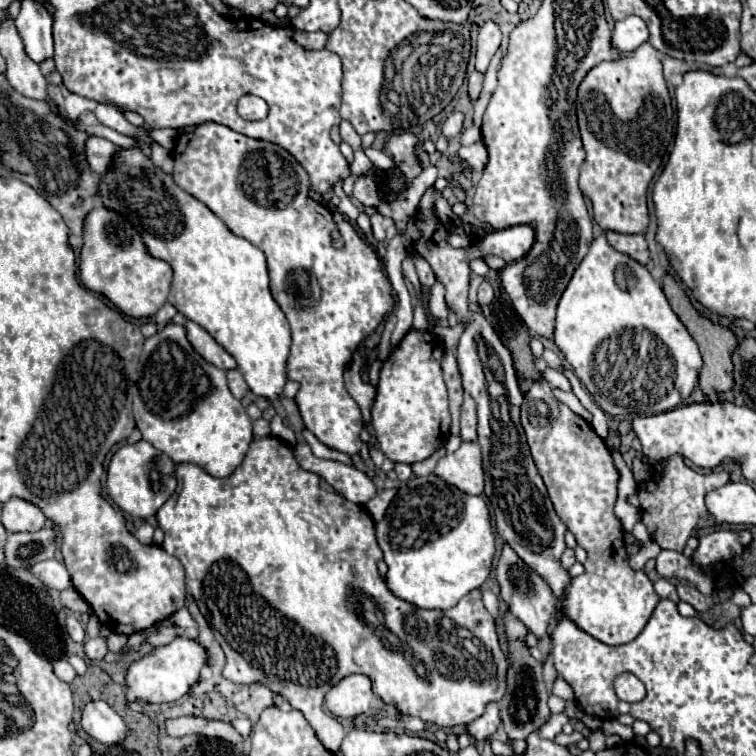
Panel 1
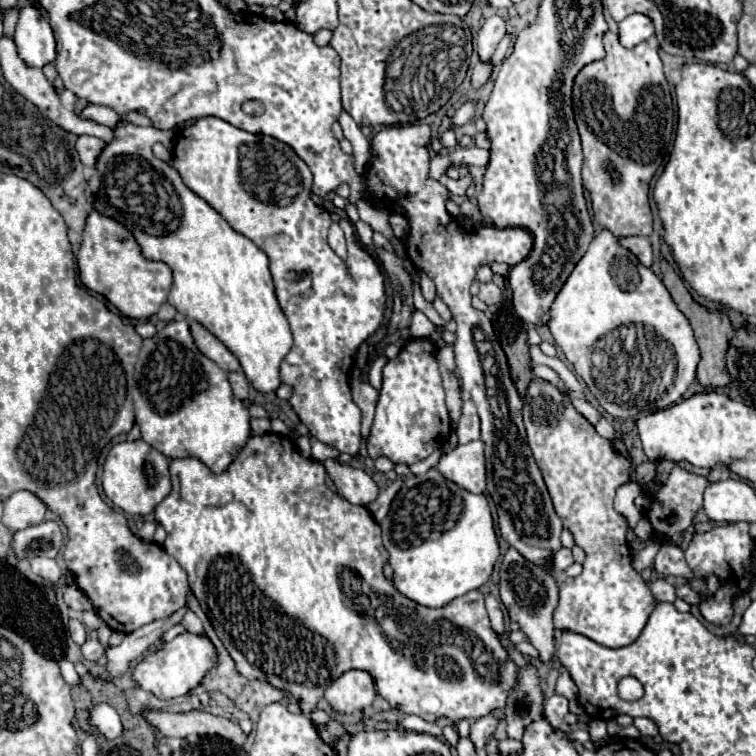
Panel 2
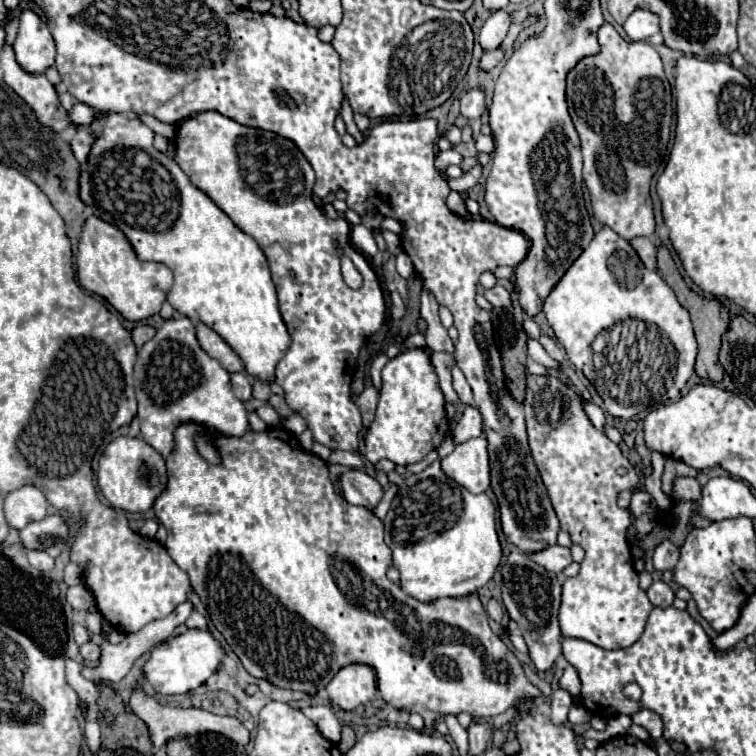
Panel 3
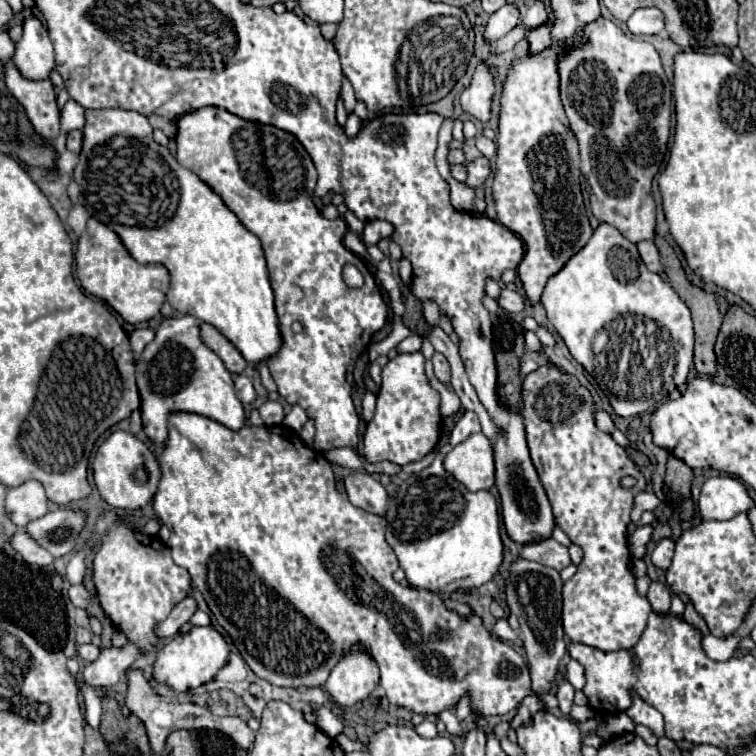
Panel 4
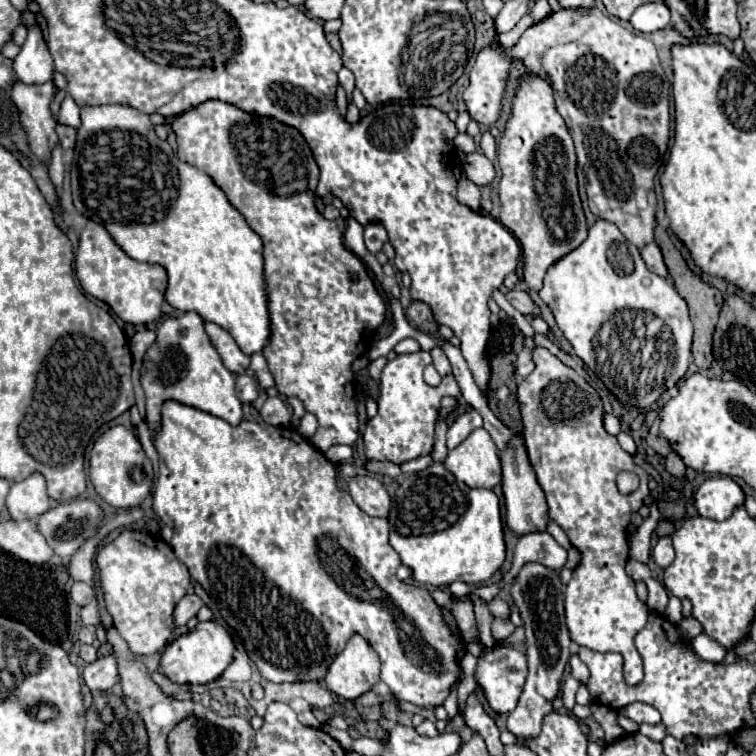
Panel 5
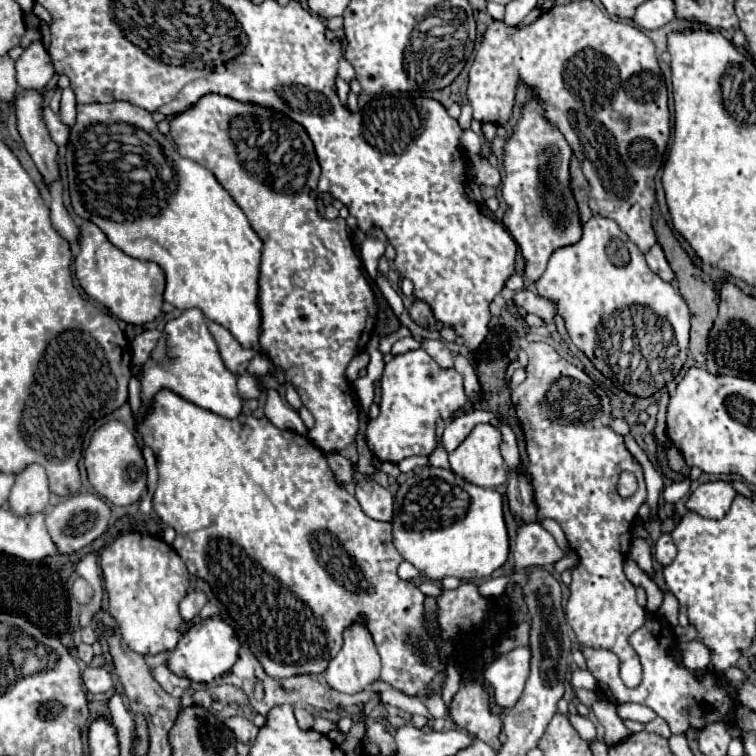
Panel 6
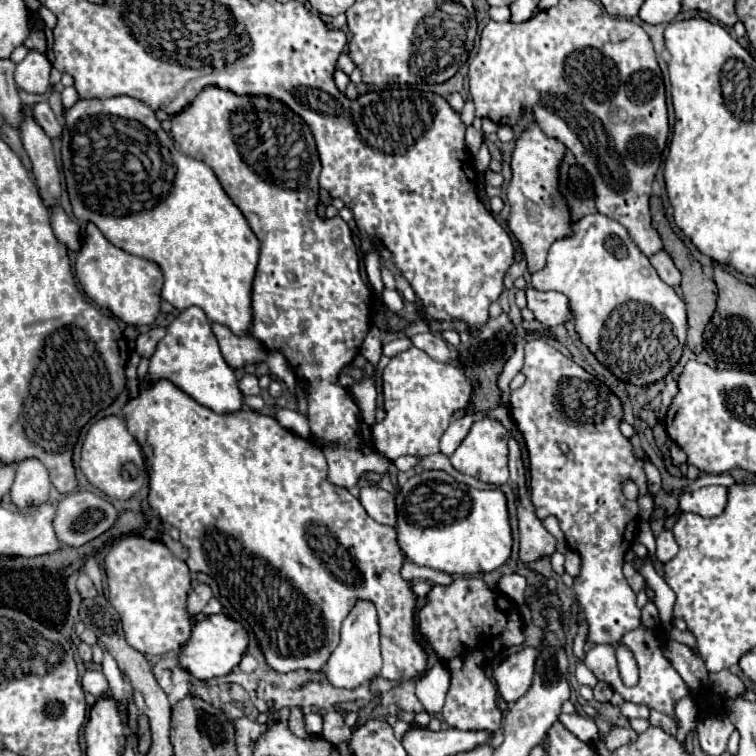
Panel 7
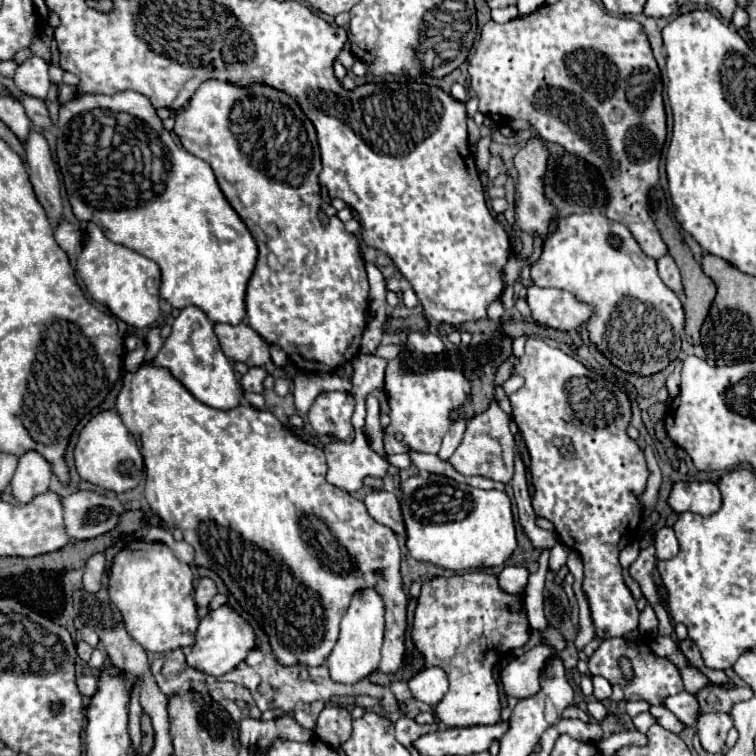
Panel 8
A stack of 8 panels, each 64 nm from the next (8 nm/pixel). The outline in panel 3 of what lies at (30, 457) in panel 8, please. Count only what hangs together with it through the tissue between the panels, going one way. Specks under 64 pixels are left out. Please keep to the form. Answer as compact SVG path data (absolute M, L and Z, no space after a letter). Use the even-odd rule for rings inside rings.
M32 484L18 488L4 498L4 514L6 522L18 530L22 530L28 522L42 520L48 510L46 496Z

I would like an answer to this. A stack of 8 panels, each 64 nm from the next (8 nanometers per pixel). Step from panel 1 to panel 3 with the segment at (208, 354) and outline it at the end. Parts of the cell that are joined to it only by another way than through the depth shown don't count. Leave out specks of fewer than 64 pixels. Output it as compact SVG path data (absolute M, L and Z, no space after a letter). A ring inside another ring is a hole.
M196 322L196 336L198 336L200 346L202 346L212 358L216 358L230 374L244 370L244 364L242 364L240 356L238 356L212 328L208 328L208 326L202 324L202 322Z

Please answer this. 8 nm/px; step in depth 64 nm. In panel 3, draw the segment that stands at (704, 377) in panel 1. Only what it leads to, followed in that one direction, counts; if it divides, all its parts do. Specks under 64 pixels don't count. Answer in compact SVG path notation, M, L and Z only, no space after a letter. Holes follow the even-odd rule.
M662 244L658 246L658 274L666 280L666 284L674 290L678 302L690 312L690 318L692 318L692 324L694 324L694 334L696 334L696 340L698 340L698 356L696 356L696 374L704 380L710 380L710 382L720 382L722 380L722 374L724 374L724 368L720 368L718 364L718 350L720 350L720 336L724 334L724 330L728 328L728 322L726 322L726 314L722 316L722 304L718 300L710 300L710 298L704 298L696 292L692 292L682 274L678 272L676 268L676 262L672 260L672 254L670 250Z

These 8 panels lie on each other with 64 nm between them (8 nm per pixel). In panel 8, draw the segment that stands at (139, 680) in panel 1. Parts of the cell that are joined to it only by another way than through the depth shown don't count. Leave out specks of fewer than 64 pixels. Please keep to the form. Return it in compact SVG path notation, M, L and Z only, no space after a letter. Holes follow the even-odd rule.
M222 604L216 610L210 610L196 632L196 644L190 648L186 660L190 666L212 674L212 676L222 676L236 668L240 662L246 660L246 654L256 646L256 632L254 628L228 604Z

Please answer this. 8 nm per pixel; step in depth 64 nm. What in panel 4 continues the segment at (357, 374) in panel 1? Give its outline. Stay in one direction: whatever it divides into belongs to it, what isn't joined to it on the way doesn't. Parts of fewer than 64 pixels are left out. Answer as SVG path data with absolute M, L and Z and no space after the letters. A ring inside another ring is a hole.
M366 392L364 400L362 400L362 414L364 414L364 420L370 422L372 416L374 416L374 406L376 406L376 396L372 392Z

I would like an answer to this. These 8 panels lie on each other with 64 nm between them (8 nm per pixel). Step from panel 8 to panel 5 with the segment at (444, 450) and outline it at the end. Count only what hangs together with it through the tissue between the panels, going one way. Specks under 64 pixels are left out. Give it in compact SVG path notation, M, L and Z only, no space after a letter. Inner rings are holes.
M470 410L470 412L464 412L462 416L458 416L446 434L448 450L456 448L472 430L476 430L480 426L482 426L482 416L476 410Z

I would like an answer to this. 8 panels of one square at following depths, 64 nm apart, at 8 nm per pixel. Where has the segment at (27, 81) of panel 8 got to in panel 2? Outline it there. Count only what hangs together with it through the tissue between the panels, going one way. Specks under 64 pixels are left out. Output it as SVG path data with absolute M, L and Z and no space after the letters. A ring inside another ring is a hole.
M32 6L20 10L14 42L18 56L32 68L44 68L56 60L56 42L48 18Z

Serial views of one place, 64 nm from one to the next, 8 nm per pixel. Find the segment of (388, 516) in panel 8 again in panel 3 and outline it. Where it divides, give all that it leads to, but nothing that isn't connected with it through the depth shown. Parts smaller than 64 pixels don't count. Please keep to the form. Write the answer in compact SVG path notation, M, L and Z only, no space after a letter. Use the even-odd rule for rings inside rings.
M350 470L340 478L340 486L342 486L342 494L350 504L356 506L364 506L368 510L374 510L382 496L384 490L378 484L378 480L374 480L372 476L368 476L364 470Z

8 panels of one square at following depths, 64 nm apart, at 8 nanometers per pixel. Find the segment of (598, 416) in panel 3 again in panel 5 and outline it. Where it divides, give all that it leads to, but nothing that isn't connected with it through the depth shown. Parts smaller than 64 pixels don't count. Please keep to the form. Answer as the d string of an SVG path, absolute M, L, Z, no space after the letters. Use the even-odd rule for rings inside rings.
M604 414L604 428L608 434L620 434L622 432L622 424L620 424L620 418L612 416L612 414Z

